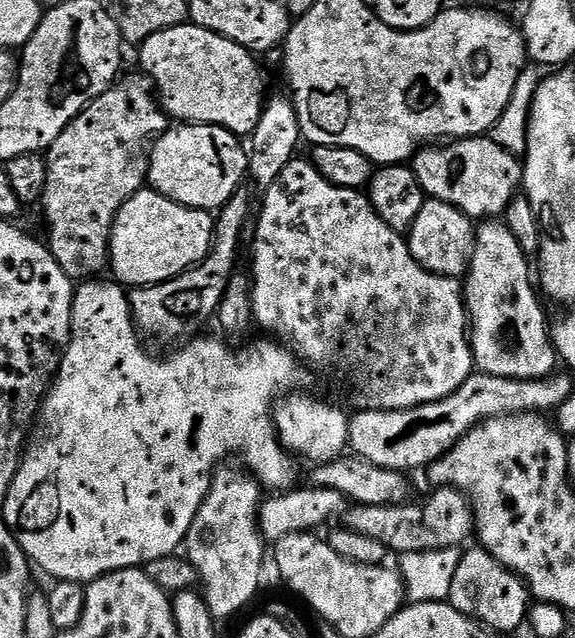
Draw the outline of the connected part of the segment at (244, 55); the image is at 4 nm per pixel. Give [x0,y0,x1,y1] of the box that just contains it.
[137,22,268,138]

